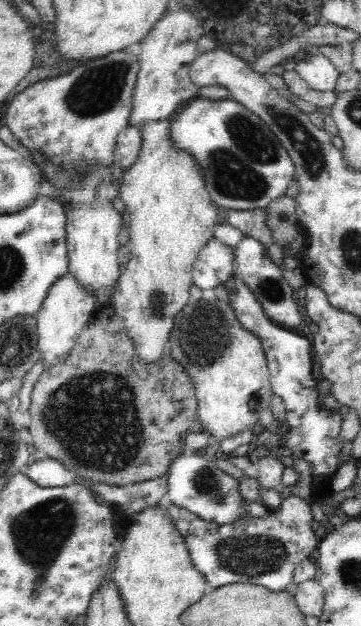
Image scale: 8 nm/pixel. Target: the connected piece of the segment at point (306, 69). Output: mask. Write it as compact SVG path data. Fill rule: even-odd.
M321 53L308 59L297 60L296 69L299 76L308 84L308 87L317 92L334 92L340 75L329 59Z

